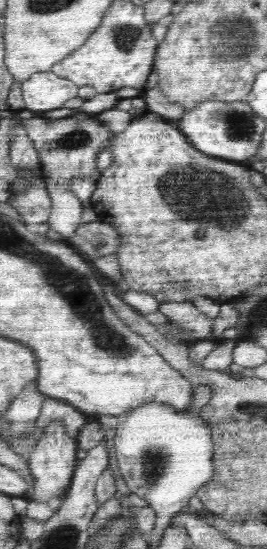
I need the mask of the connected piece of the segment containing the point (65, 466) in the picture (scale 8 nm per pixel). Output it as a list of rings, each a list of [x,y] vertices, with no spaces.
[[[51,423],[46,426],[28,458],[30,475],[33,477],[33,488],[29,492],[28,500],[46,503],[48,500],[65,496],[78,463],[76,458],[78,449],[77,440],[66,436],[62,425]]]

